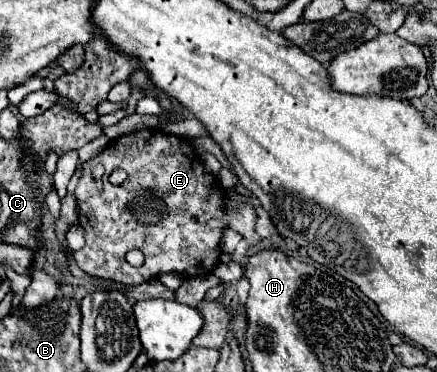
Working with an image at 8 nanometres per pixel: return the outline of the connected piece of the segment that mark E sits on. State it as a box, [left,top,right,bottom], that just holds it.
[74,129,260,285]

